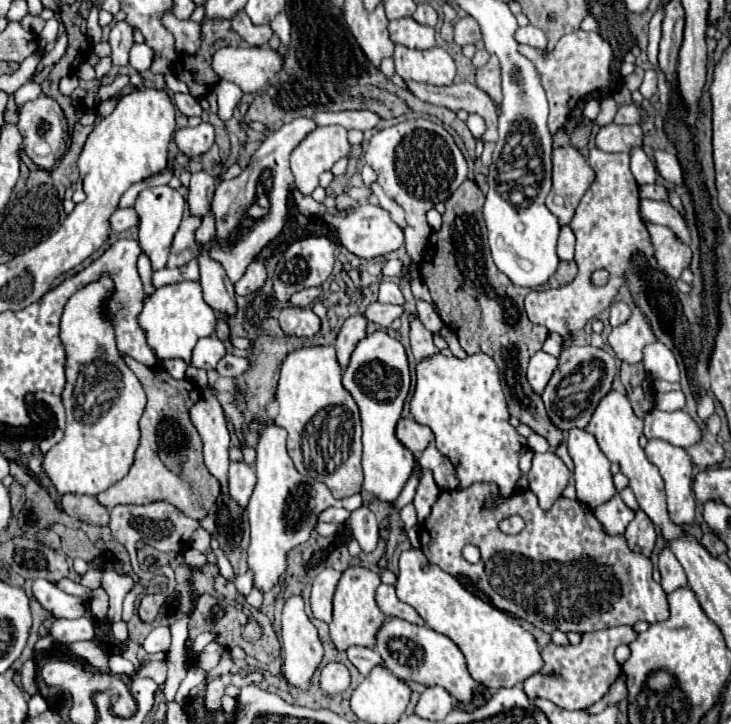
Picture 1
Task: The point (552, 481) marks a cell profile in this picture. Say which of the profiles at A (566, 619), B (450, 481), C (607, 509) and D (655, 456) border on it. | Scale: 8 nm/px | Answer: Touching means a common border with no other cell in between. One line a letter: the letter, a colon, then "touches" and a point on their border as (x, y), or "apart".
A: touches (538, 501)
B: apart
C: apart
D: apart

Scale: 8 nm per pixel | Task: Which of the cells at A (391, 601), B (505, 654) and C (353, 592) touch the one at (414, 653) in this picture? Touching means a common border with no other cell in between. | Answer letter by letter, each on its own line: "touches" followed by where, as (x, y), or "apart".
A: touches (405, 620)
B: touches (458, 648)
C: touches (378, 630)

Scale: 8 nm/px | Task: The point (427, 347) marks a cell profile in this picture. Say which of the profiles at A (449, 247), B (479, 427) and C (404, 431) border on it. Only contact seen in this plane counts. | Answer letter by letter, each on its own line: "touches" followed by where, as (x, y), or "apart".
A: apart
B: touches (428, 357)
C: apart

